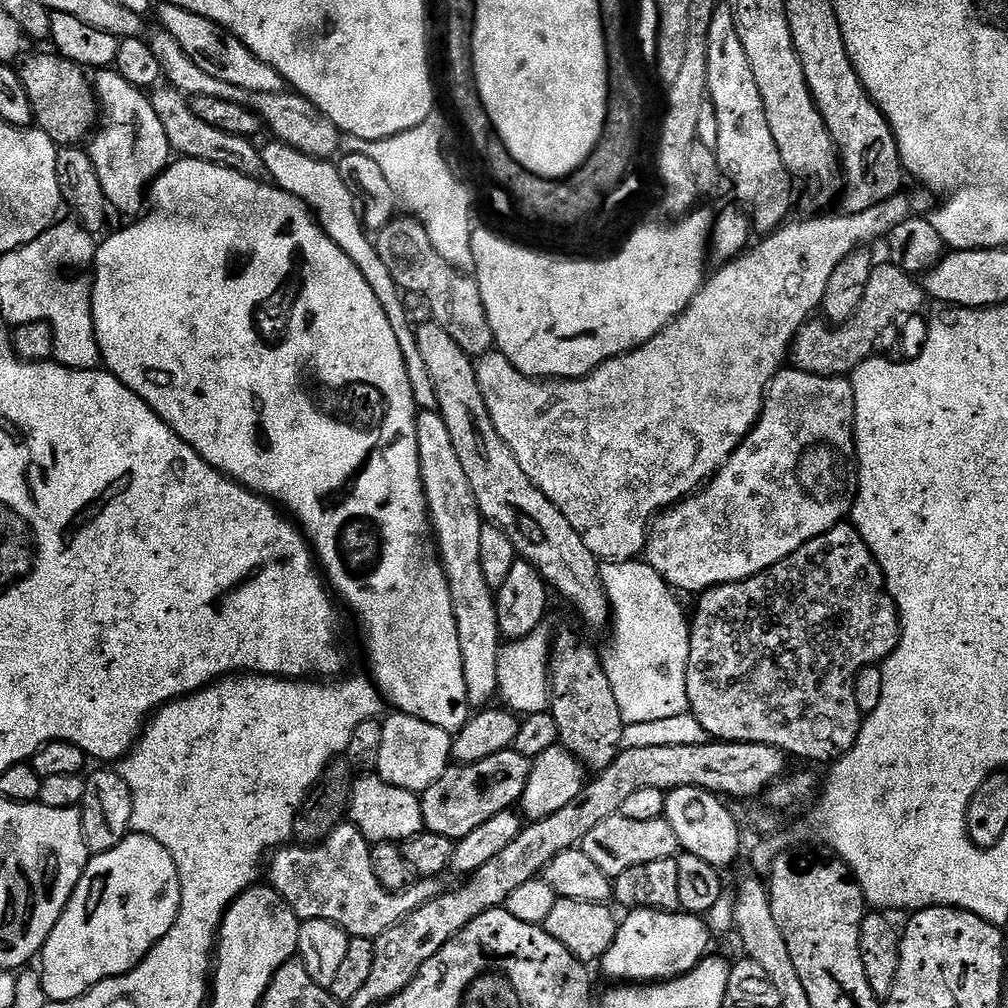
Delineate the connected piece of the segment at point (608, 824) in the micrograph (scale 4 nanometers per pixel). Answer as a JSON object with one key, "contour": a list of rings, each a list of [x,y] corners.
{"contour":[[[622,815],[606,818],[586,834],[582,845],[585,854],[602,870],[602,874],[616,877],[630,866],[642,866],[642,862],[658,862],[658,858],[673,858],[677,855],[678,845],[670,822],[663,818],[650,822],[637,822],[634,818]]]}

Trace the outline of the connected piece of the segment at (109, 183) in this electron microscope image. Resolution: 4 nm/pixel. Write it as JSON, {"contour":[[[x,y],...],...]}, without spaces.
{"contour":[[[114,70],[101,71],[97,76],[100,77],[95,77],[94,87],[102,115],[98,120],[99,127],[91,137],[92,145],[88,144],[86,151],[94,162],[98,182],[102,182],[102,194],[108,199],[109,209],[113,213],[121,212],[124,216],[135,217],[145,207],[146,193],[152,181],[168,167],[174,153],[166,138],[166,130],[162,130],[162,122],[158,122],[158,114],[154,114],[151,99],[141,89],[130,86],[130,82],[126,82],[126,78],[122,78]]]}

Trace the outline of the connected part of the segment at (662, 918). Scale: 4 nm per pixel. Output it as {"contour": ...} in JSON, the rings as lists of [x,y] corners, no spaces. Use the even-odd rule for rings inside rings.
{"contour":[[[638,908],[627,913],[628,916],[619,921],[616,937],[606,950],[602,967],[612,982],[659,982],[661,980],[672,980],[687,972],[692,972],[698,962],[709,955],[708,936],[710,929],[701,917],[691,916],[683,910],[678,912],[659,912],[656,908]]]}

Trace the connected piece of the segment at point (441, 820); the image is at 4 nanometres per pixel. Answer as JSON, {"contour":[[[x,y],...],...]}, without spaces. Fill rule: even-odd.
{"contour":[[[499,752],[482,762],[449,766],[420,796],[424,827],[434,834],[442,834],[454,842],[461,840],[470,830],[478,830],[482,822],[490,822],[499,812],[515,809],[526,790],[532,761],[520,752]]]}

